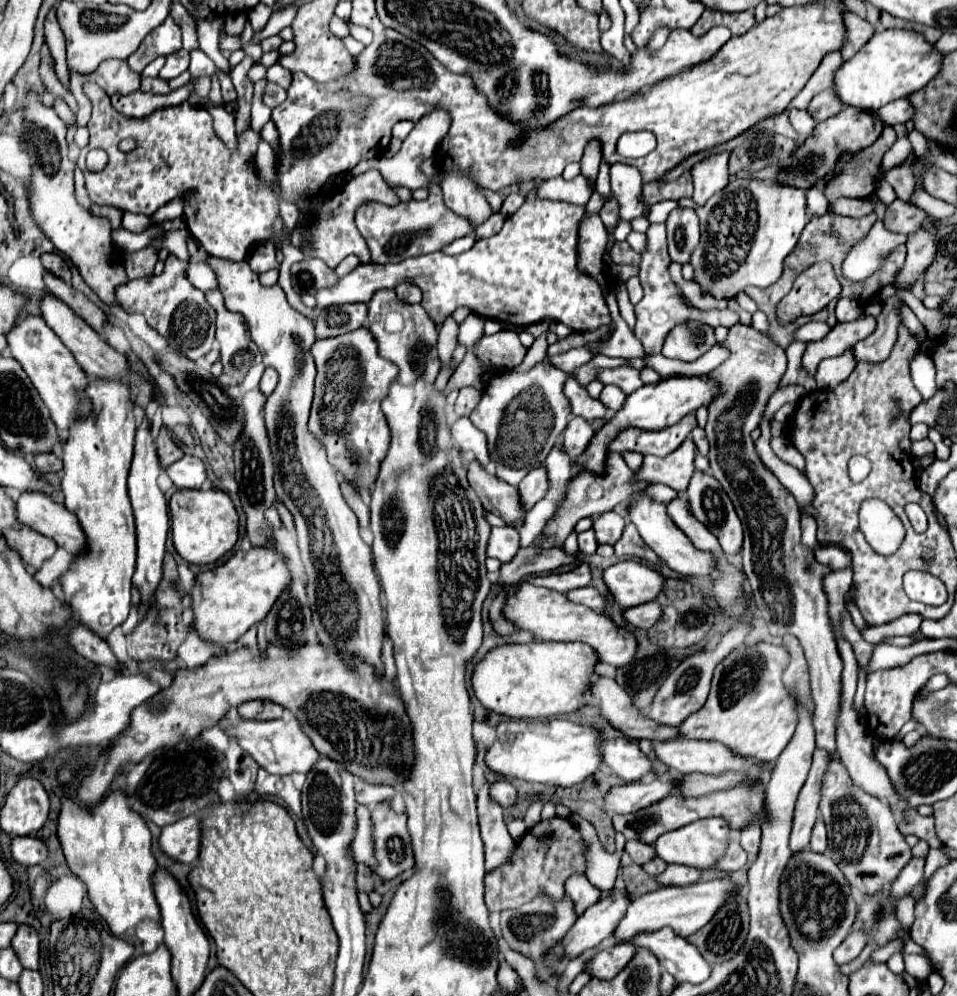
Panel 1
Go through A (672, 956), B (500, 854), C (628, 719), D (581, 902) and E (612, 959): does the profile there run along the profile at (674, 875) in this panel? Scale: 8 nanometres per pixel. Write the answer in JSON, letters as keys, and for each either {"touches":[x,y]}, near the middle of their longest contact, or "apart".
{"A":"apart","B":"apart","C":"apart","D":"apart","E":"apart"}

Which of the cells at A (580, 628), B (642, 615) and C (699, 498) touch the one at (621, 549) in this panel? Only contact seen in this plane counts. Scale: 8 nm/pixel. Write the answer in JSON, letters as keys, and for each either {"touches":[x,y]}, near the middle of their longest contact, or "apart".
{"A":"apart","B":"apart","C":"apart"}

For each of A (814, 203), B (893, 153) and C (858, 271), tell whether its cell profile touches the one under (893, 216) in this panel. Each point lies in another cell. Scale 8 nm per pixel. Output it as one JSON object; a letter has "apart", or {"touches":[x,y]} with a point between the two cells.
{"A":"apart","B":"apart","C":{"touches":[887,229]}}

